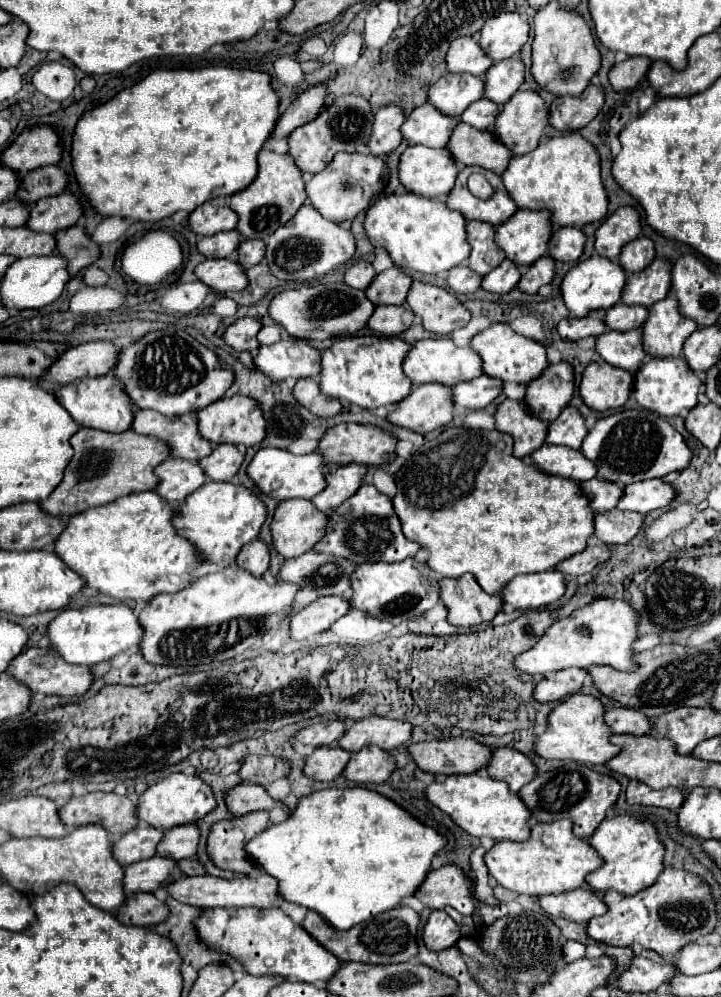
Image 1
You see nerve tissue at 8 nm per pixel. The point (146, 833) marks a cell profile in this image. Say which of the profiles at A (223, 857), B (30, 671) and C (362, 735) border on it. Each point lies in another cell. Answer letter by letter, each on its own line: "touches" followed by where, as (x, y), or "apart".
A: apart
B: apart
C: apart

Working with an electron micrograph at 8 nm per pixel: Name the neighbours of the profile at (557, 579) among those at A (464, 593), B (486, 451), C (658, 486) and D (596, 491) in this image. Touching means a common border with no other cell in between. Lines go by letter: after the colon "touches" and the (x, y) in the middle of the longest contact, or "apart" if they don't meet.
A: touches (502, 600)
B: touches (524, 574)
C: apart
D: apart

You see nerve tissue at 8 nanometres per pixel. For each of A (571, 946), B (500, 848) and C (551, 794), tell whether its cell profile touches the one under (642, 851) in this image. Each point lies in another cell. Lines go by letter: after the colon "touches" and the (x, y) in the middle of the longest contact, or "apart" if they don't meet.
A: apart
B: touches (598, 855)
C: touches (596, 827)

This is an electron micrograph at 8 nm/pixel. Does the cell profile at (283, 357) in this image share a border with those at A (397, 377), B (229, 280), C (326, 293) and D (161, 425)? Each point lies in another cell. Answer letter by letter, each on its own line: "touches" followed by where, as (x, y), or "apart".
A: touches (320, 365)
B: apart
C: touches (300, 338)
D: apart

